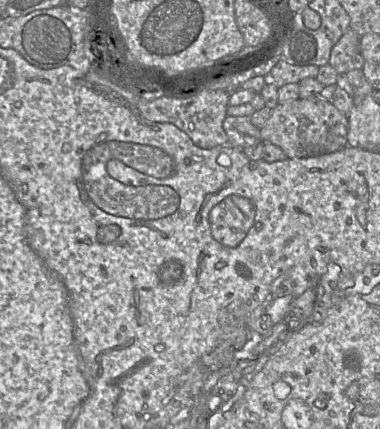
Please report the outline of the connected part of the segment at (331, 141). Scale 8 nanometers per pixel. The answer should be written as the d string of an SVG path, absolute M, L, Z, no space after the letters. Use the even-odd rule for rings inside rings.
M320 96L278 103L260 129L261 139L280 147L287 158L333 153L348 146L348 115Z

